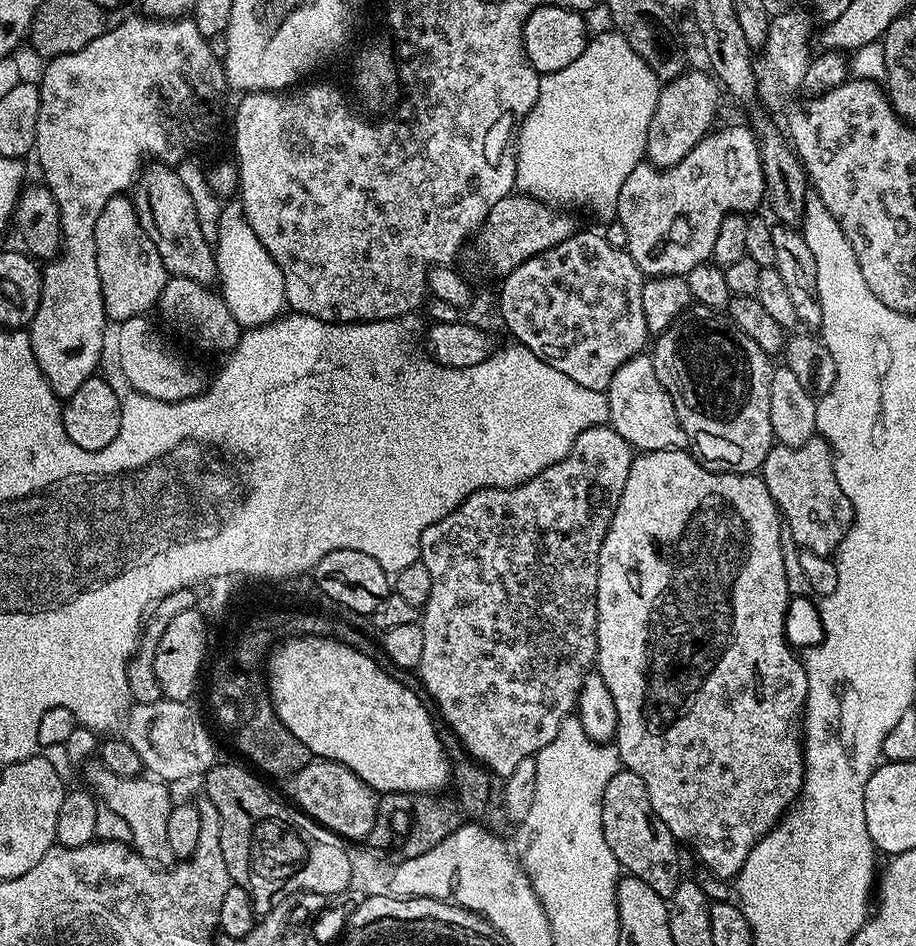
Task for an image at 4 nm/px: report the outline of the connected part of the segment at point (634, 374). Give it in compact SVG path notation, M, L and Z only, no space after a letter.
M648 354L635 356L626 361L614 374L610 386L606 389L610 427L625 440L633 450L640 452L674 452L689 447L690 441L686 430L682 430L682 422L678 422L678 414L674 410L674 402L668 391L658 382L656 371L652 365L652 357Z

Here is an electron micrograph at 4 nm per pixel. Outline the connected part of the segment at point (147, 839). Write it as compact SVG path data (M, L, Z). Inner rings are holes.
M98 760L89 761L82 771L87 782L102 798L103 807L126 819L126 824L131 828L131 843L136 851L151 863L163 863L160 861L168 856L167 823L174 803L169 790L171 787L165 781L150 776L128 777L114 774Z

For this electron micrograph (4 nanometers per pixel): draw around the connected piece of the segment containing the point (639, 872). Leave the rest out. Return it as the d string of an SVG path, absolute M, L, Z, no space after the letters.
M621 770L606 782L606 790L602 794L602 830L614 858L627 875L646 882L654 894L672 897L682 879L680 856L676 853L678 842L670 834L666 822L658 818L638 774Z

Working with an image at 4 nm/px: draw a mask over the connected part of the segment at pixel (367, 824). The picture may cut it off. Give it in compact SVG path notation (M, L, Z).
M313 758L305 768L292 776L290 787L296 799L295 807L337 837L345 841L363 841L370 834L376 817L377 797L373 789L359 780L344 764L336 760Z

